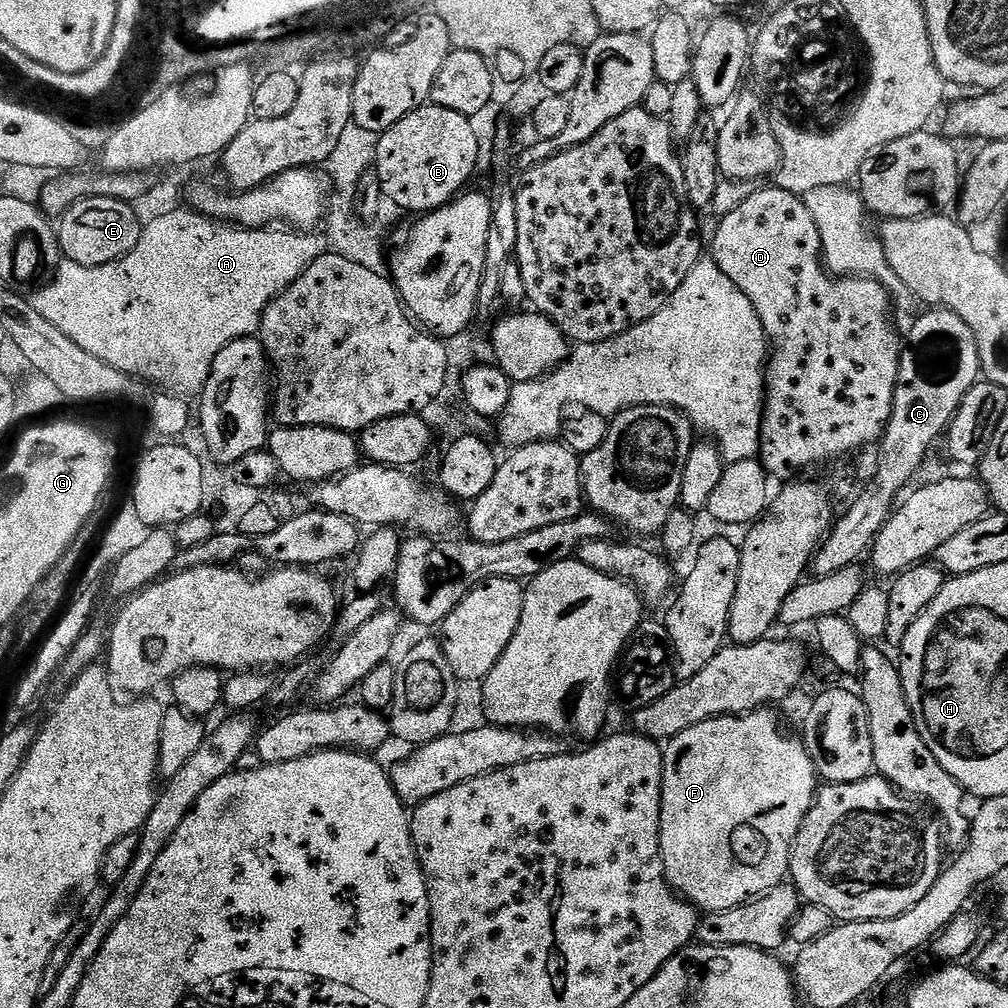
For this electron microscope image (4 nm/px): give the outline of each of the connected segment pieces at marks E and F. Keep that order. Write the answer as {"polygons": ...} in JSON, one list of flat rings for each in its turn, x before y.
{"polygons":[[[86,198,75,204,58,220,58,239,63,259,78,262,78,266,106,266,130,254,134,246,138,246,138,238,142,231,142,220,136,217,136,210,133,205,118,202,114,198]],[[757,710,743,716,719,716,706,722,698,722,698,726,690,726,690,730,682,730,672,740,667,741,663,749,664,773,662,773,662,790,660,791,660,857,664,863,664,878,672,886,672,891,679,894,701,913,730,910,764,896,778,885,785,883,792,863,792,844,796,841,798,830,806,818,806,814,816,801,818,791,818,773,810,754,804,748,803,739,787,736,780,729,772,710]]]}

